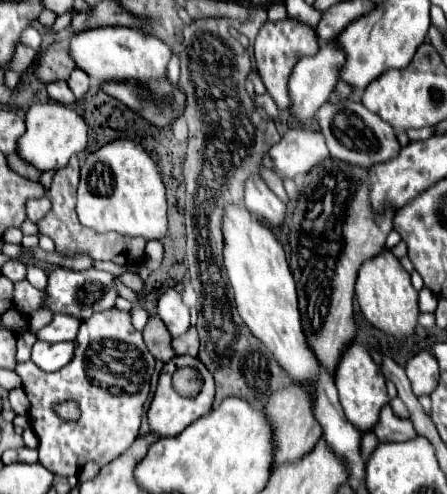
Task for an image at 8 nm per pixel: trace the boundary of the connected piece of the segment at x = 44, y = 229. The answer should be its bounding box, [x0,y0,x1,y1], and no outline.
[37,156,145,262]

